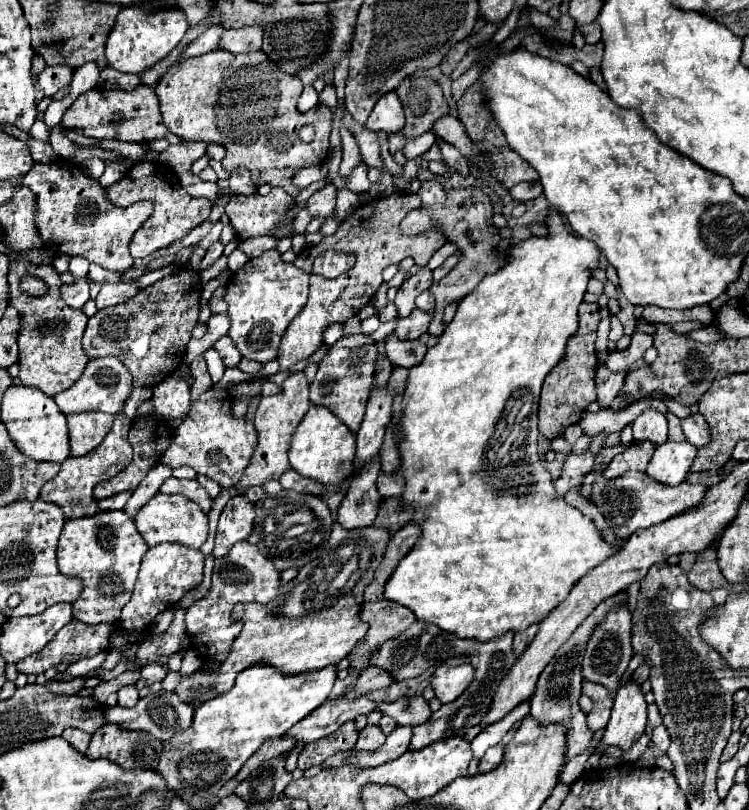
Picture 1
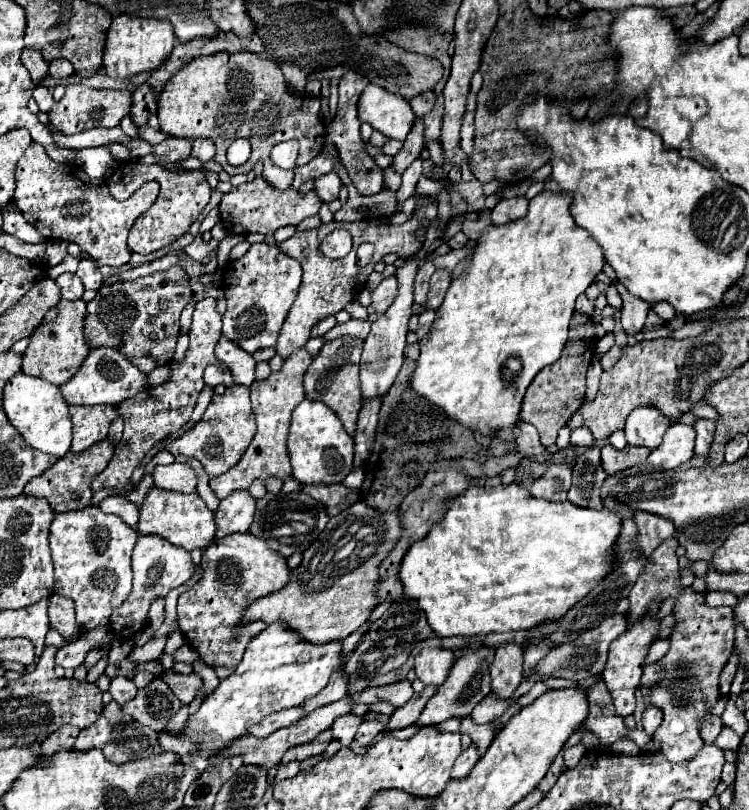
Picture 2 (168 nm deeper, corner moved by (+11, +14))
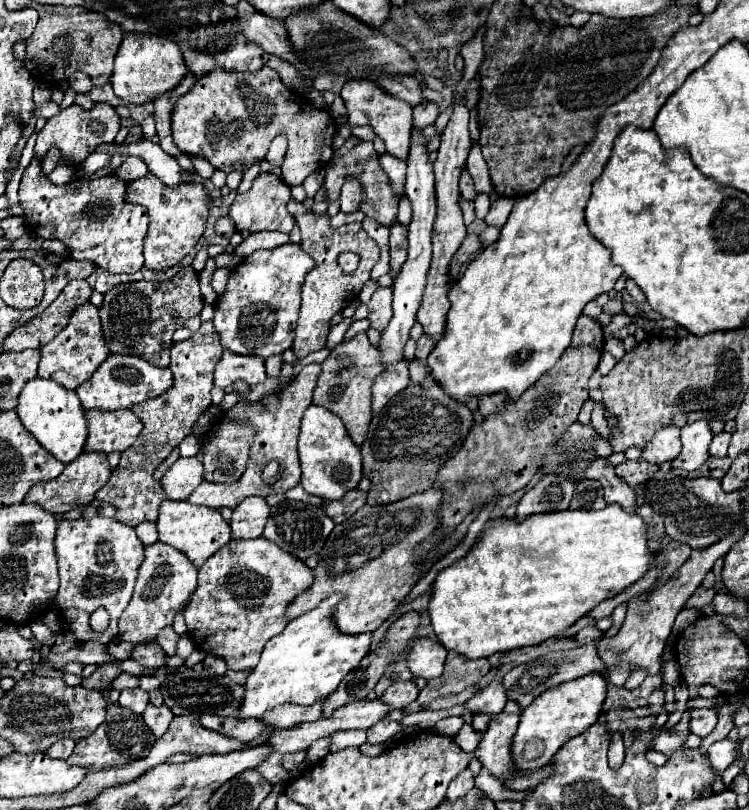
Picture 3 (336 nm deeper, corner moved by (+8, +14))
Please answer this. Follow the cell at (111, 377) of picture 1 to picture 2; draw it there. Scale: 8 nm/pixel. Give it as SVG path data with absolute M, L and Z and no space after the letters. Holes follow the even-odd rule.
M106 347L92 349L84 365L72 377L72 381L68 381L64 387L60 385L68 405L98 405L98 403L118 405L120 401L144 391L146 387L148 387L146 373L142 373L134 363L126 361L126 357L122 357L120 351L106 349Z

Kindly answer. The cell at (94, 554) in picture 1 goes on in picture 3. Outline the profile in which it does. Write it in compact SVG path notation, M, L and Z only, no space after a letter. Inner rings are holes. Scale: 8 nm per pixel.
M103 515L93 519L79 517L73 521L61 519L57 525L55 551L61 577L61 587L55 601L61 605L61 619L81 641L97 641L103 645L111 643L111 639L117 635L117 619L133 595L137 569L143 561L143 543L135 535L135 529ZM99 607L105 607L111 615L111 623L103 633L89 627L89 617Z

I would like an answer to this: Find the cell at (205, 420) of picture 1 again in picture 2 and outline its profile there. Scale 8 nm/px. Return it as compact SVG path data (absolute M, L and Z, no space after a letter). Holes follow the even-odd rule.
M230 385L226 387L224 395L214 395L212 403L208 405L204 419L194 425L194 429L186 431L180 439L168 441L166 451L172 455L184 455L184 457L196 457L206 473L210 477L218 477L232 469L252 443L252 437L256 433L256 421L250 407L250 389L244 385Z

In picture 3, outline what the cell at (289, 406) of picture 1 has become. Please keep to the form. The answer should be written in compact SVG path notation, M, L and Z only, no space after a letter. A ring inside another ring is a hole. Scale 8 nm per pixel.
M309 363L301 369L301 373L289 381L289 385L285 385L281 391L275 391L271 395L265 395L261 401L257 403L247 403L247 405L237 405L237 415L239 421L247 419L257 427L257 435L255 441L249 449L249 463L247 463L247 471L243 473L243 477L239 481L235 481L233 485L223 485L223 483L207 483L203 481L199 485L199 489L195 489L189 497L191 503L197 505L207 505L213 509L219 507L229 507L233 509L235 505L239 505L245 497L249 495L259 495L259 497L267 497L271 493L283 493L291 487L295 487L301 479L301 469L299 469L299 457L297 457L297 435L299 435L299 423L303 417L303 411L311 405L311 397L313 397L313 387L317 381L317 375L321 371L319 363ZM269 463L277 463L277 471L267 473L267 465Z

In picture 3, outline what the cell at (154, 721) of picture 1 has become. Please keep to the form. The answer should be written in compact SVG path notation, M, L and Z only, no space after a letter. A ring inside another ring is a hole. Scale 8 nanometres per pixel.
M149 703L147 709L143 711L143 721L153 731L155 737L161 737L167 731L167 725L171 723L171 719L173 719L173 711L167 705L157 707L157 705Z

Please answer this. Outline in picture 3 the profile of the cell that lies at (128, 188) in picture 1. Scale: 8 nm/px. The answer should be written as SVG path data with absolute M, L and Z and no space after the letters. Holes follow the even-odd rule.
M147 173L141 179L127 183L126 200L129 203L145 205L149 211L149 231L145 237L145 267L163 271L167 267L177 265L203 235L207 217L209 217L209 201L211 195L203 183L179 183L175 187L165 185L157 175Z

